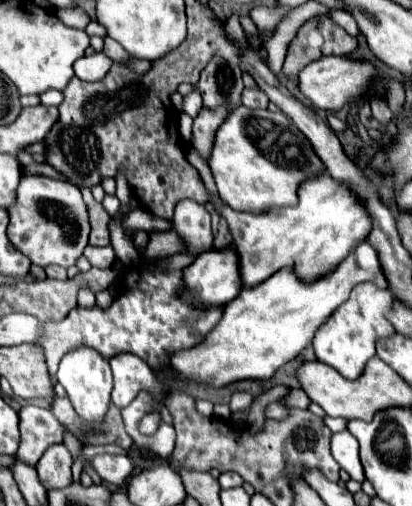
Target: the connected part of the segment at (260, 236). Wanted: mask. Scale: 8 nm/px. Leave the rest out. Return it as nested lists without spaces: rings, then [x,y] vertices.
[[[326,171],[298,185],[296,207],[278,207],[278,209],[268,209],[264,213],[242,213],[230,209],[226,203],[220,201],[216,209],[230,225],[234,237],[234,249],[240,253],[240,273],[244,283],[250,287],[266,281],[272,273],[276,273],[282,267],[294,267],[294,271],[298,271],[300,277],[318,277],[322,269],[330,269],[334,261],[340,261],[350,249],[354,249],[354,245],[358,245],[358,241],[362,241],[362,237],[368,237],[372,229],[372,219],[358,193],[354,193],[342,181],[332,179]]]

